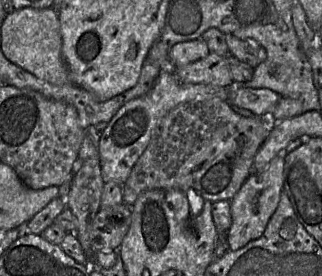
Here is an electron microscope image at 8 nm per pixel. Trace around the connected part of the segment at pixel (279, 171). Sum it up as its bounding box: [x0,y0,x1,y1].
[226,156,283,251]

